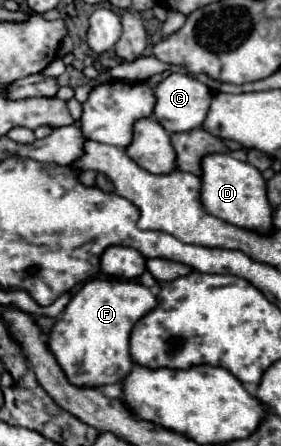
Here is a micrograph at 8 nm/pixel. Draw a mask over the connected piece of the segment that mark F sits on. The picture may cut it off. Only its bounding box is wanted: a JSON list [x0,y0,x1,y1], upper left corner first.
[48,279,156,387]

